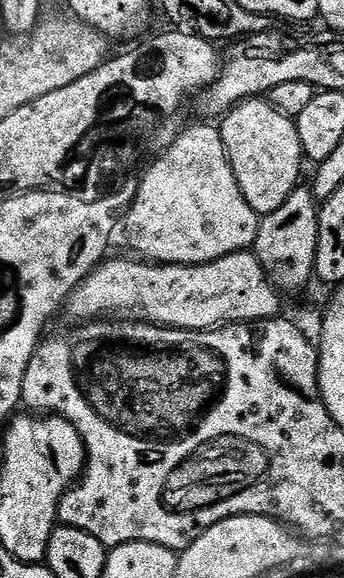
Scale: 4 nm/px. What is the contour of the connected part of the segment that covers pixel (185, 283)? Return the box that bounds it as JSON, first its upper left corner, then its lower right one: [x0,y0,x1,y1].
[63,252,282,330]

